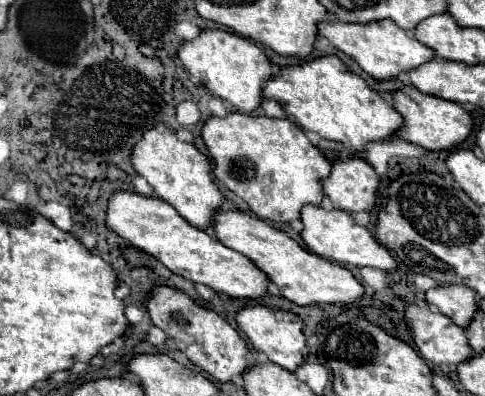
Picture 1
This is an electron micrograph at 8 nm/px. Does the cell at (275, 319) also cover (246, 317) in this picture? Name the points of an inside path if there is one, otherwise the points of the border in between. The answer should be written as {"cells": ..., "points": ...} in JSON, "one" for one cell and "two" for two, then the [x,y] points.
{"cells":"one","points":[[260,314]]}

